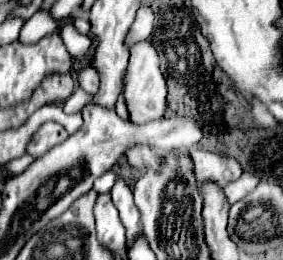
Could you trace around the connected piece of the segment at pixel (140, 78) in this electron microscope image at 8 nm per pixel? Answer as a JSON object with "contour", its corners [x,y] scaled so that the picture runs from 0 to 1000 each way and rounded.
{"contour":[[[519,158],[484,165],[456,188],[456,250],[442,265],[435,288],[435,373],[442,373],[442,404],[456,427],[456,450],[470,473],[519,473],[541,458],[569,458],[583,435],[583,373],[590,373],[590,335],[583,335],[583,296],[562,273],[562,219],[541,188],[541,173],[527,173]]]}

